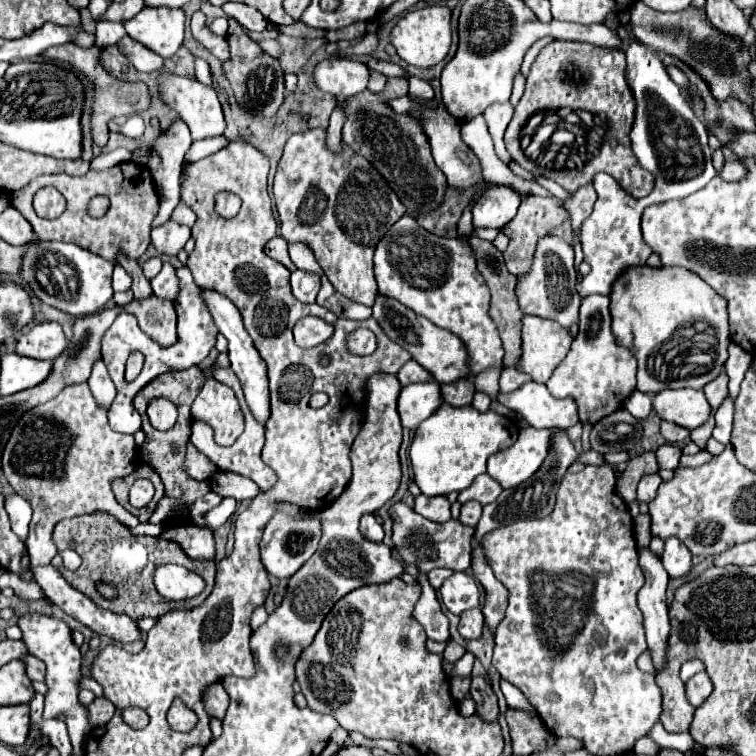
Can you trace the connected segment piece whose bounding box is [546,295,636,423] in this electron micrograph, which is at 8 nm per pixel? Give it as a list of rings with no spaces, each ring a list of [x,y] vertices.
[[[592,295],[592,297],[584,297],[582,305],[580,305],[580,333],[578,337],[572,341],[572,347],[568,351],[568,355],[564,357],[564,361],[554,369],[552,377],[548,379],[546,387],[554,397],[574,397],[578,411],[580,411],[580,421],[590,419],[592,423],[596,423],[600,417],[608,415],[606,411],[616,411],[616,407],[624,405],[624,399],[630,395],[630,391],[636,387],[636,357],[624,349],[624,345],[618,345],[616,335],[610,329],[610,309],[608,309],[610,301],[608,297],[600,297],[600,295]]]

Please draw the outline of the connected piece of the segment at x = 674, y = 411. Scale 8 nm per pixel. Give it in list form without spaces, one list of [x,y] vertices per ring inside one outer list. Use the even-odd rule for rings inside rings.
[[[664,389],[652,397],[652,407],[660,419],[690,431],[700,427],[710,415],[710,405],[704,393],[696,389]]]

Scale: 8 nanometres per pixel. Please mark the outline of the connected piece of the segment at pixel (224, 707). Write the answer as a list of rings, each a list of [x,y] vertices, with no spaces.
[[[212,685],[212,689],[210,689],[212,693],[208,695],[208,703],[206,703],[206,709],[212,713],[212,717],[216,717],[216,719],[224,719],[224,715],[226,715],[226,711],[228,711],[228,705],[230,705],[230,697],[228,697],[228,693],[224,691],[224,687],[222,685]]]

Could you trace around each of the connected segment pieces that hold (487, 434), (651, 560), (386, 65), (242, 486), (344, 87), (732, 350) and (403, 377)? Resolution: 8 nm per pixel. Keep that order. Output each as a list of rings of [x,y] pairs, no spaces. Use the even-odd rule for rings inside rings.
[[[442,403],[436,413],[422,421],[410,445],[410,461],[414,469],[414,483],[428,497],[448,495],[450,491],[466,489],[474,477],[486,473],[486,459],[510,447],[518,437],[518,427],[494,411],[480,413],[474,407],[452,407]]]
[[[640,547],[638,557],[642,573],[646,577],[646,583],[638,593],[638,607],[644,615],[646,641],[652,653],[654,667],[656,671],[660,671],[666,661],[666,641],[670,633],[668,603],[666,603],[666,585],[670,577],[668,573],[664,573],[662,559],[650,547]]]
[[[378,61],[378,71],[386,77],[406,77],[406,71],[392,61]]]
[[[216,471],[210,479],[210,485],[212,485],[212,491],[224,497],[252,500],[256,495],[260,495],[260,487],[254,481],[232,471]]]
[[[330,57],[314,67],[314,83],[320,91],[346,99],[366,89],[368,67],[346,57]]]
[[[732,343],[728,347],[728,361],[726,361],[726,373],[730,377],[730,399],[734,401],[738,397],[738,389],[740,389],[740,381],[744,377],[744,373],[748,371],[748,365],[752,361],[752,355],[746,353],[744,349],[740,349],[736,343]]]
[[[406,361],[404,365],[402,365],[402,369],[398,371],[398,381],[402,383],[402,385],[408,385],[408,383],[416,383],[416,381],[430,381],[432,379],[432,375],[422,367],[422,365],[418,365],[416,361]]]

